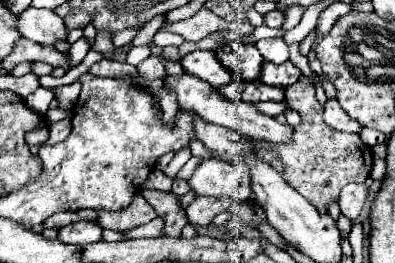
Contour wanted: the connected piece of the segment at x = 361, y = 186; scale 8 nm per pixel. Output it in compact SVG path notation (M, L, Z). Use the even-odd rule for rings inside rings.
M349 183L349 185L345 185L343 191L341 191L341 197L339 197L341 213L349 215L349 219L355 219L361 213L367 195L369 195L369 187L365 183Z

